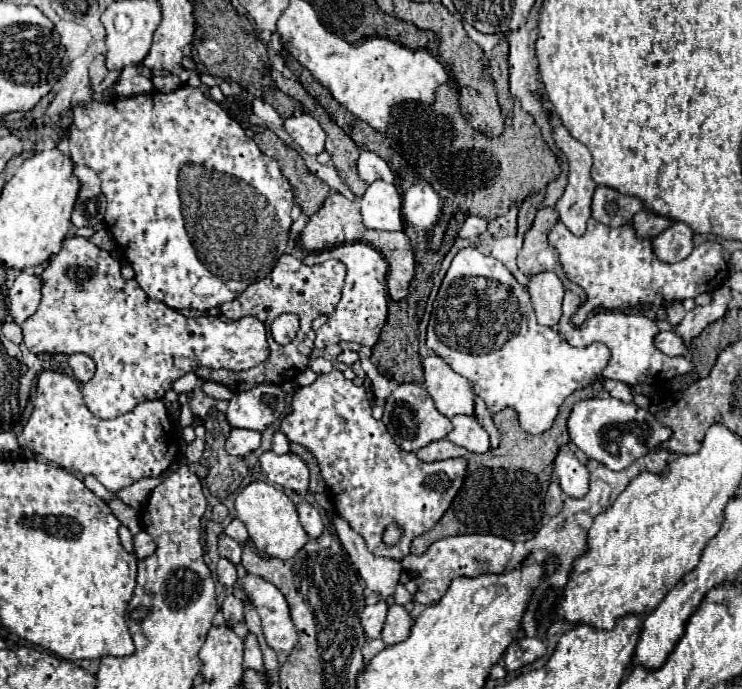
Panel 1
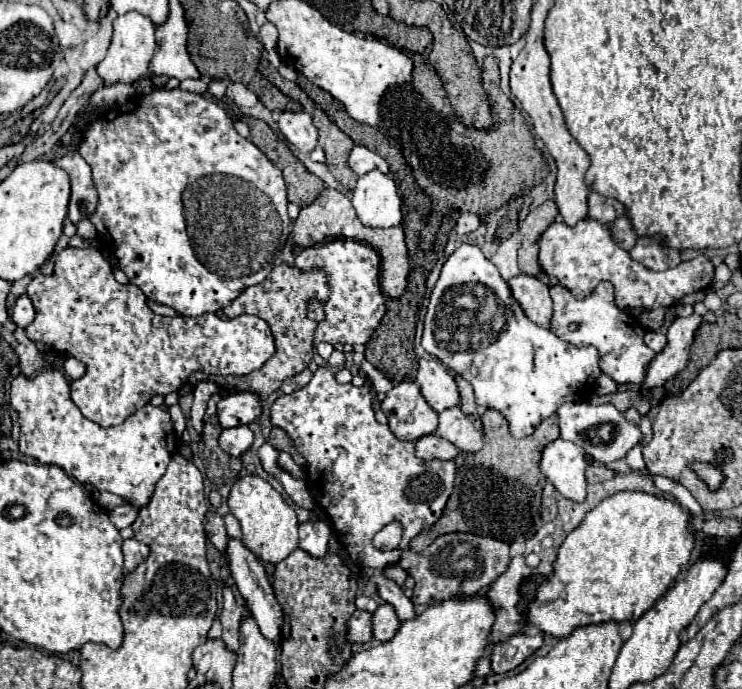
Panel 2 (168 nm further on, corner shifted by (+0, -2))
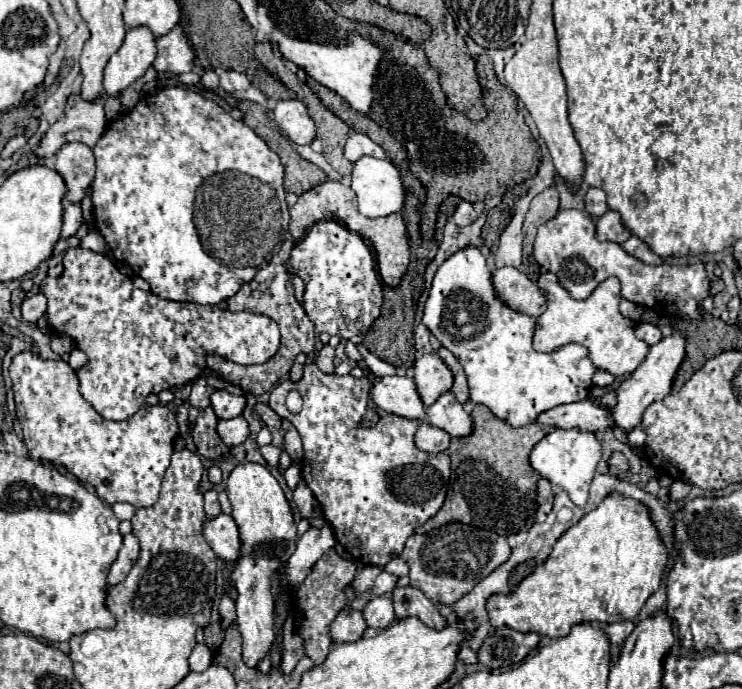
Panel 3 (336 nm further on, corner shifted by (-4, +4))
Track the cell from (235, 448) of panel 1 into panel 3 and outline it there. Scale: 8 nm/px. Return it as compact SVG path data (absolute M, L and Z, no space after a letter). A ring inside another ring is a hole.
M242 415L234 417L234 419L228 419L228 421L218 421L218 427L216 427L220 439L228 445L228 447L234 447L234 445L240 445L246 441L248 437L248 423Z

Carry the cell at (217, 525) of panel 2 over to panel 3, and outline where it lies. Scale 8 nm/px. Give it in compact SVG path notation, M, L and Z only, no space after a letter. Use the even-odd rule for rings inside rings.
M214 489L204 493L204 511L210 519L212 519L212 515L220 515L220 503L218 503L218 497L216 497Z

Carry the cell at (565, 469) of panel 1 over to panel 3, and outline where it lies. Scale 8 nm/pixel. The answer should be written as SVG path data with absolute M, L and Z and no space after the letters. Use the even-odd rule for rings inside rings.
M578 427L554 429L542 441L538 441L530 451L530 465L540 477L548 479L552 485L562 487L570 495L570 499L580 507L580 503L588 501L588 487L596 473L600 457L602 457L602 445L594 433L580 431Z

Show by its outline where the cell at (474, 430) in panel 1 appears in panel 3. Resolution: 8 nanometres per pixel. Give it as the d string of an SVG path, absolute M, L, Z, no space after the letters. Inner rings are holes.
M450 391L440 395L430 407L426 407L424 421L446 431L450 437L464 437L468 435L468 431L472 431L470 415L462 409L462 405Z

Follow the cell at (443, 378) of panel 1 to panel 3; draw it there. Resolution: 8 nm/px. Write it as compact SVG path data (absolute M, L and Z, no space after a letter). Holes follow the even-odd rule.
M426 353L414 363L414 383L422 403L432 405L444 391L452 387L452 371L436 353Z

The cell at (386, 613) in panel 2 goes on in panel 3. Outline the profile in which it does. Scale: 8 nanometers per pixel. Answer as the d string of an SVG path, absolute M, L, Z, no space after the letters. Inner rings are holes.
M374 597L366 603L366 607L362 609L364 621L368 627L374 629L386 629L394 619L394 611L392 611L392 601L388 597Z

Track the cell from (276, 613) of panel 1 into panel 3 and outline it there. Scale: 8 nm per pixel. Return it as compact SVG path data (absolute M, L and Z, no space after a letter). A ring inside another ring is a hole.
M220 513L214 519L206 519L202 535L220 559L234 561L240 557L240 535L230 515Z

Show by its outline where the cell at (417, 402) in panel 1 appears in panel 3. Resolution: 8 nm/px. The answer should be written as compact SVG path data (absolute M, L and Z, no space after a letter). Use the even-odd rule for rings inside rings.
M380 377L372 387L372 401L386 413L394 413L408 419L422 419L424 405L416 391L412 377Z

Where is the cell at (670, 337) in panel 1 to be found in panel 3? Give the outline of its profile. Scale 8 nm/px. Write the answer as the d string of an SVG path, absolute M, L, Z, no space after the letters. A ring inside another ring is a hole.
M640 323L636 327L636 337L642 339L642 341L646 341L648 345L654 345L654 343L658 343L662 339L660 329L656 325L650 325L650 323Z

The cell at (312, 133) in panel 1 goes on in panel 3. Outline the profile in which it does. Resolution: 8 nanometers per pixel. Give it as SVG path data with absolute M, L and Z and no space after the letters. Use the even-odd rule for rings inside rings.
M298 99L278 101L274 107L274 121L296 145L310 145L316 137L314 121L310 119L306 107Z

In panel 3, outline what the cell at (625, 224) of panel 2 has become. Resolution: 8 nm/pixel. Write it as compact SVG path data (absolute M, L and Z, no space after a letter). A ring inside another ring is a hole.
M606 211L596 221L596 239L598 241L612 241L612 243L624 243L624 239L630 237L630 231L622 227L620 213L618 211Z

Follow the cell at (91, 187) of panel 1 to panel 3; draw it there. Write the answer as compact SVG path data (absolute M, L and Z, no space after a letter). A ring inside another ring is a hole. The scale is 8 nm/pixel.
M66 143L56 153L54 171L60 173L66 183L66 201L80 203L84 199L88 185L94 181L94 169L92 149L84 143Z

